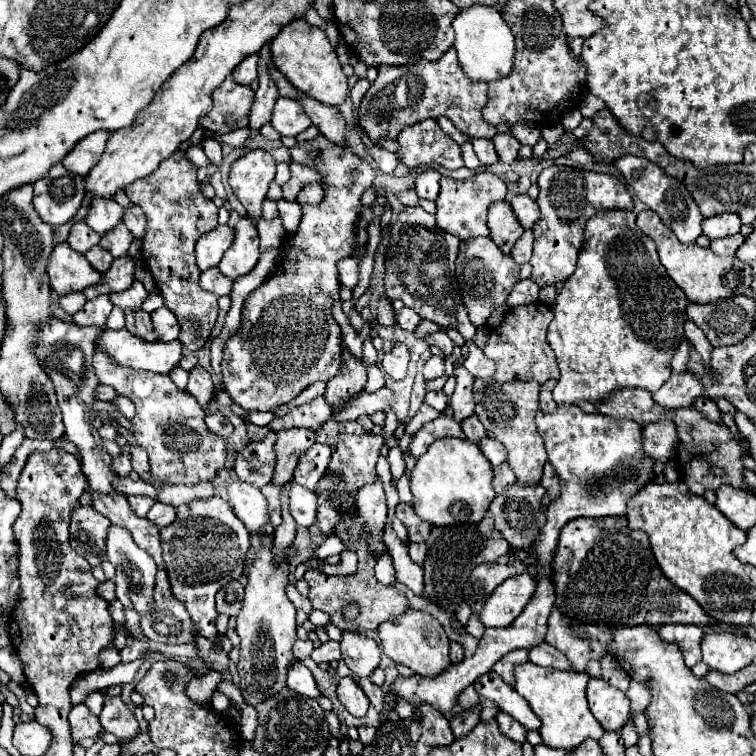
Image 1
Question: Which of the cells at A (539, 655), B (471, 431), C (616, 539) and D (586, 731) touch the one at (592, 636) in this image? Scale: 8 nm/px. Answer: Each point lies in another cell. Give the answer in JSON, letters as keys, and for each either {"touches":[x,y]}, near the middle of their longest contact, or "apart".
{"A":{"touches":[559,651]},"B":"apart","C":{"touches":[580,621]},"D":{"touches":[577,672]}}

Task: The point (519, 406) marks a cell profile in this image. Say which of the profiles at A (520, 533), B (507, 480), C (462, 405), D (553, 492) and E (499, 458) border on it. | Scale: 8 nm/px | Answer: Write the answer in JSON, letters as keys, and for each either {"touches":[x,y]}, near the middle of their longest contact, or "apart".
{"A":{"touches":[527,484]},"B":{"touches":[512,470]},"C":{"touches":[474,402]},"D":{"touches":[542,471]},"E":{"touches":[502,444]}}

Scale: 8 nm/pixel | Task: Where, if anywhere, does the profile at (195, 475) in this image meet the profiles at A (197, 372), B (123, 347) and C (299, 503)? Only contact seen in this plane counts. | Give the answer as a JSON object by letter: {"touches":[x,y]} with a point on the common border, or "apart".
{"A":{"touches":[195,398]},"B":{"touches":[127,366]},"C":"apart"}

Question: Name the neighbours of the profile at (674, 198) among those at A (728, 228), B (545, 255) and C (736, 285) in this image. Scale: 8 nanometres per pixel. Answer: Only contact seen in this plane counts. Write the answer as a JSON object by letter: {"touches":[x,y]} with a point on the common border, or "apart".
{"A":{"touches":[700,225]},"B":{"touches":[628,188]},"C":{"touches":[669,227]}}

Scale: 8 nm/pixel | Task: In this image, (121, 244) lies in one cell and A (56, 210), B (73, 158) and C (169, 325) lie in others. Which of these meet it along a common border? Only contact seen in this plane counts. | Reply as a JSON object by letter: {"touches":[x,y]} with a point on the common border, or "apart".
{"A":"apart","B":"apart","C":"apart"}

